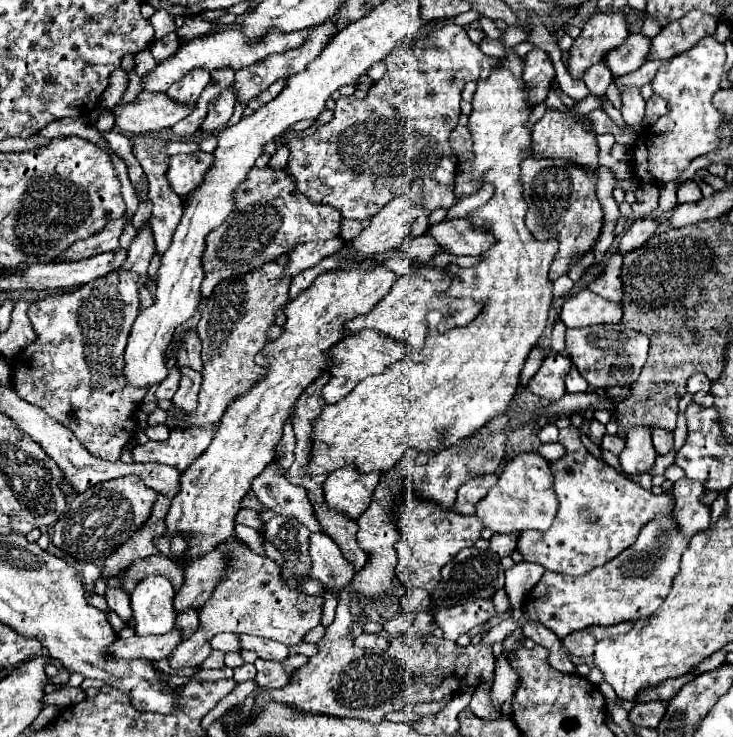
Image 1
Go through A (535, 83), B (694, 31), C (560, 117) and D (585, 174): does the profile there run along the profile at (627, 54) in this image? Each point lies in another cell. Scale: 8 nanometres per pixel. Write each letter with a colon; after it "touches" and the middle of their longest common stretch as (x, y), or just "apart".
A: apart
B: touches (650, 50)
C: apart
D: apart

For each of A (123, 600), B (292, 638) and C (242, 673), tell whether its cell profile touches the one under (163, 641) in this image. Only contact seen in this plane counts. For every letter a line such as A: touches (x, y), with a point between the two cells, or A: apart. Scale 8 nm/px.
A: apart
B: touches (174, 648)
C: apart

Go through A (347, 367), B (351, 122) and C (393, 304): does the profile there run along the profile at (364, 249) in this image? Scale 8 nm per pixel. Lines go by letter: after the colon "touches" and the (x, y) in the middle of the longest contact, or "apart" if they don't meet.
A: apart
B: touches (407, 198)
C: apart

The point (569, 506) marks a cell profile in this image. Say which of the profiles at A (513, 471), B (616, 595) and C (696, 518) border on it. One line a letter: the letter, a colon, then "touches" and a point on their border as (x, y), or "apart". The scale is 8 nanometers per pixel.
A: touches (557, 507)
B: touches (612, 558)
C: touches (673, 500)

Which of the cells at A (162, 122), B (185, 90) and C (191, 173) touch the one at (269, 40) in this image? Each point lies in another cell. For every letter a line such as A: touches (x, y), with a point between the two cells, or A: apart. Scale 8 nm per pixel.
A: touches (154, 91)
B: touches (186, 74)
C: apart

